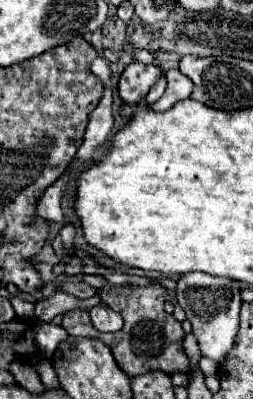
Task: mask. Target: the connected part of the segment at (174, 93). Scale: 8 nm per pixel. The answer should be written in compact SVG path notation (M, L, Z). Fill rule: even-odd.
M168 70L166 78L168 78L166 92L162 94L160 100L156 100L154 104L150 104L150 108L156 110L156 112L166 112L176 102L186 100L192 94L192 82L190 82L190 78L186 78L184 74L178 74L178 70Z

